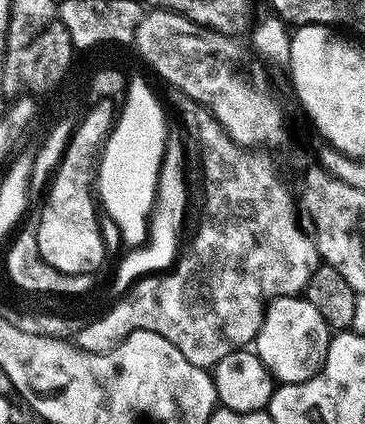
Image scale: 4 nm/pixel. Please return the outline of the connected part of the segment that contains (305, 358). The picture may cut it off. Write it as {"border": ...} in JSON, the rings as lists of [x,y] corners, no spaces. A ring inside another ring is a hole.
{"border":[[[305,296],[291,298],[276,298],[265,308],[265,318],[255,339],[255,352],[261,357],[261,363],[268,368],[270,374],[278,383],[305,382],[311,376],[315,376],[325,365],[327,348],[331,329],[324,322],[315,305],[308,301]]]}

